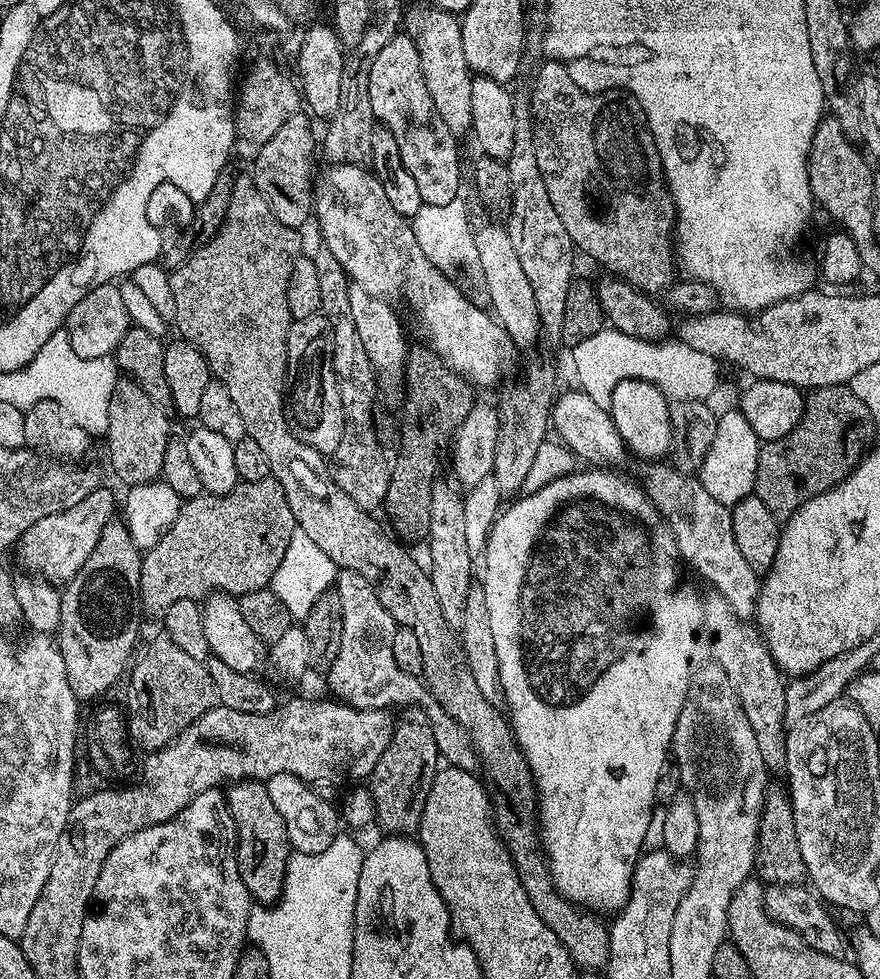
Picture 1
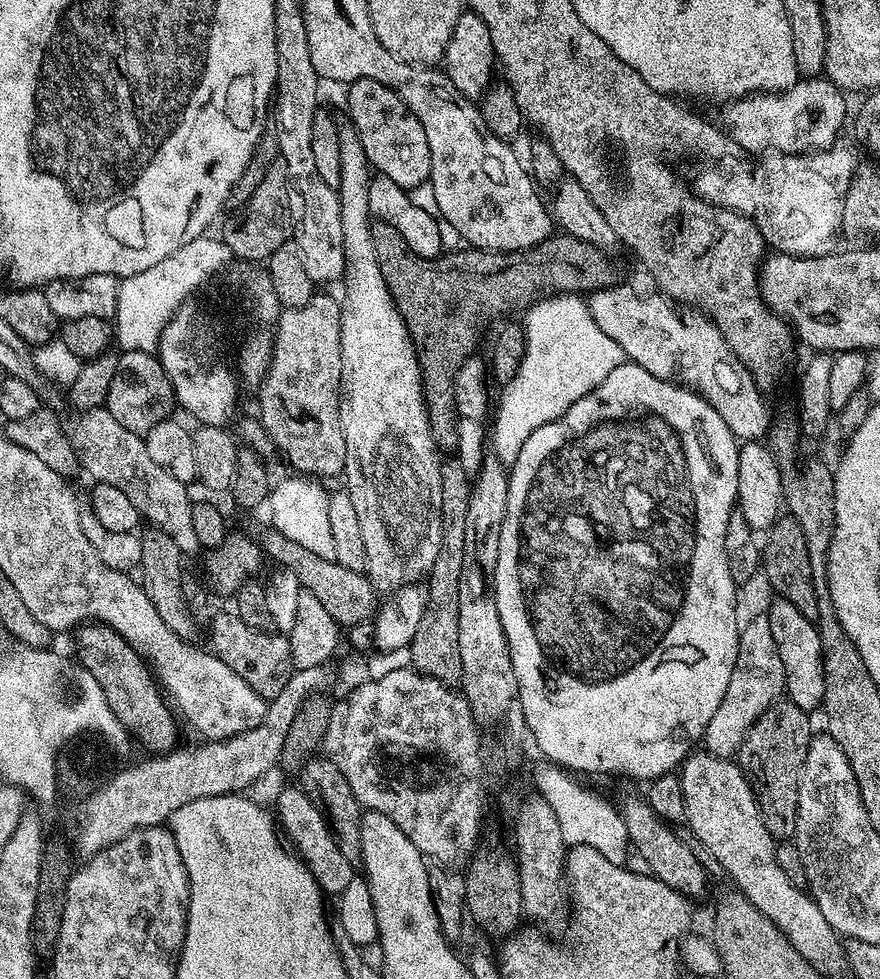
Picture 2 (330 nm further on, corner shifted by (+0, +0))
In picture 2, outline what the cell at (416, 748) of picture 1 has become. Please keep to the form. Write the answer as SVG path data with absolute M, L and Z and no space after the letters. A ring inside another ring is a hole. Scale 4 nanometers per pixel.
M458 458L441 463L442 474L442 542L438 558L426 577L428 601L425 614L411 640L411 667L423 676L441 680L449 686L459 685L462 678L462 654L458 654L458 586L462 578L462 554L466 542L466 510L470 510L473 481Z

